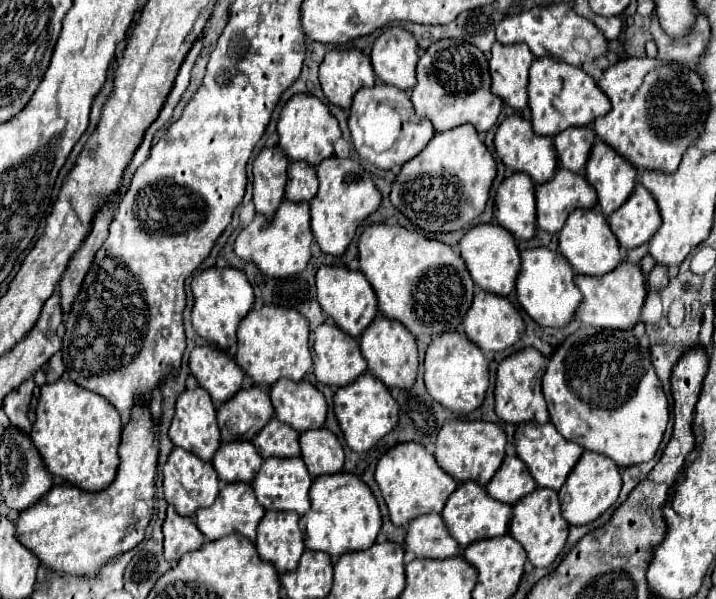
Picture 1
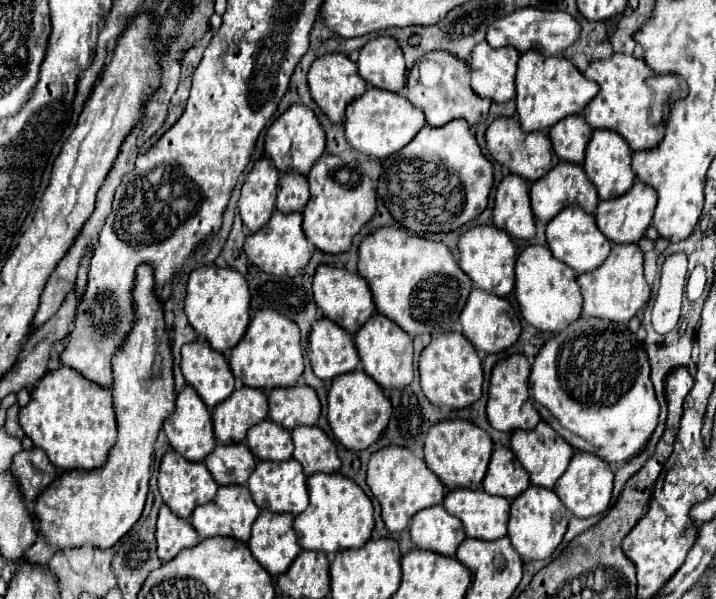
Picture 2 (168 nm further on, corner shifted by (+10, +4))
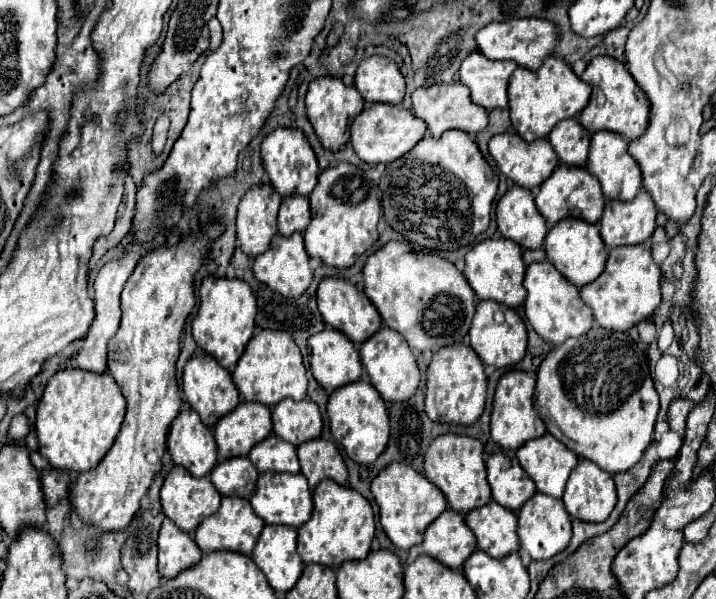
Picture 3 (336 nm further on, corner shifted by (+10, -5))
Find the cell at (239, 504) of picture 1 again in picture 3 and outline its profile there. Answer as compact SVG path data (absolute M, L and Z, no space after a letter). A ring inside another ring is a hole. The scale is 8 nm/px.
M225 496L221 500L221 508L213 516L209 516L209 520L203 520L199 524L199 528L195 530L195 542L199 544L203 554L215 552L215 550L233 550L233 552L241 552L241 554L251 554L263 526L265 526L265 522L253 512L247 498Z

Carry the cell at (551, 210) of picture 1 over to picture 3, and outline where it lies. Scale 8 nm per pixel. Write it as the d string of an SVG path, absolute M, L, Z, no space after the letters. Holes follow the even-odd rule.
M561 164L555 168L553 176L549 176L549 180L545 180L545 184L541 184L535 204L537 204L539 212L545 216L549 226L555 226L563 218L581 218L585 222L595 224L595 222L599 222L599 218L603 214L605 198L603 198L599 180L595 176L591 176L585 168Z

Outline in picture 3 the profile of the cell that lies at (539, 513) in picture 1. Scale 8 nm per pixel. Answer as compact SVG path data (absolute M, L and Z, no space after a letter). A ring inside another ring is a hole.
M537 492L517 514L517 534L521 542L521 550L527 552L533 560L549 560L555 554L563 552L571 540L571 518L565 510L563 500L549 498L541 492Z

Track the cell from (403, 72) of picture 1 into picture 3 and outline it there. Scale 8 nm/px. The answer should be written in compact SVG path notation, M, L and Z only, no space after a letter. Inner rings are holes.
M365 58L355 72L355 88L365 102L399 104L405 96L405 80L397 64L389 58Z

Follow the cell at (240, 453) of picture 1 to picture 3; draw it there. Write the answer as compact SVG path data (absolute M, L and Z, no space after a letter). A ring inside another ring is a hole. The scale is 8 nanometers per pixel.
M237 456L219 462L217 468L213 468L213 472L209 474L209 478L223 496L249 498L259 478L259 472L247 456Z

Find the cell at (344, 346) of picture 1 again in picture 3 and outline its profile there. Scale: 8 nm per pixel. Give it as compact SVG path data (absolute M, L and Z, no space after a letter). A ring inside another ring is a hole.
M325 328L313 334L309 338L309 348L311 372L323 388L333 390L361 378L363 366L357 348L335 328Z

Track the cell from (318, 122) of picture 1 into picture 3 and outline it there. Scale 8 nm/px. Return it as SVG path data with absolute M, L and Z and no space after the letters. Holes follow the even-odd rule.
M277 128L271 134L267 134L261 144L261 158L273 188L281 196L289 196L289 194L309 196L309 192L315 188L317 174L319 174L317 156L299 128Z

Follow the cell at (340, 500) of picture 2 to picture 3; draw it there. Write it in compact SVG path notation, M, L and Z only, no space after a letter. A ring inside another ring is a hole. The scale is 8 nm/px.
M325 478L313 490L313 504L311 518L297 530L297 552L305 564L315 562L339 568L345 560L361 560L369 554L375 536L375 518L371 504L359 492Z

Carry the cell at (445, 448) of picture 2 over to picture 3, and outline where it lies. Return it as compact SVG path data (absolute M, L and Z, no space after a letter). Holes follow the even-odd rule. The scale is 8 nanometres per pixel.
M441 434L433 440L429 452L425 452L425 476L445 494L449 506L455 512L465 514L491 500L483 450L485 446L477 438L459 434Z

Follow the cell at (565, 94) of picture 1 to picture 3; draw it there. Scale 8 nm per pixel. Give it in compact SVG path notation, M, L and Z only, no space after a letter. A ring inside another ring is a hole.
M549 56L537 72L517 68L509 80L509 108L513 128L525 142L545 138L553 126L565 118L575 118L589 102L591 88L575 76L571 66L555 56Z

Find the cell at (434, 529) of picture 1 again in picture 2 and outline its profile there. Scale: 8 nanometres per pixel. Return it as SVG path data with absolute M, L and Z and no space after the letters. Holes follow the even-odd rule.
M433 505L413 517L411 539L419 549L453 557L465 539L465 531L461 521L449 515L443 505Z

